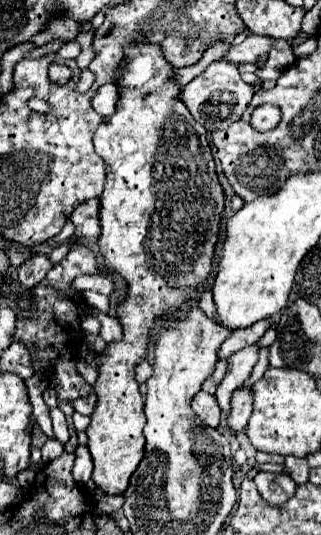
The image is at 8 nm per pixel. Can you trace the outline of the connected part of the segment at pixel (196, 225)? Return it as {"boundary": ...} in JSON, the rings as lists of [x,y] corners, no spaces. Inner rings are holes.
{"boundary":[[[126,46],[122,68],[118,68],[116,80],[120,92],[116,112],[106,118],[106,126],[100,126],[94,134],[94,150],[106,164],[106,182],[100,196],[102,234],[98,244],[106,266],[118,272],[128,282],[128,296],[116,308],[124,338],[120,342],[108,344],[106,352],[100,354],[100,376],[94,386],[94,392],[98,394],[98,404],[92,412],[90,426],[86,428],[86,446],[94,462],[92,480],[104,494],[124,494],[128,480],[144,454],[144,398],[140,396],[134,368],[146,356],[150,328],[156,320],[178,318],[176,312],[180,304],[190,296],[198,294],[198,288],[212,270],[212,256],[218,242],[220,216],[224,210],[224,192],[214,170],[214,158],[202,156],[204,128],[192,116],[188,116],[186,106],[176,100],[180,86],[172,82],[172,78],[174,68],[162,56],[162,46]]]}

